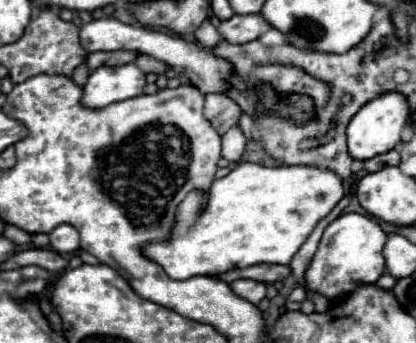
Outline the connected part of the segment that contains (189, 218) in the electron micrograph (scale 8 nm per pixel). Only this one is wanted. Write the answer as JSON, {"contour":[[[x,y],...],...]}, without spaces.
{"contour":[[[240,162],[228,176],[214,180],[208,196],[208,206],[198,214],[198,192],[190,192],[178,206],[176,226],[170,240],[150,244],[144,254],[158,262],[172,280],[188,280],[192,276],[216,276],[234,268],[248,268],[254,264],[290,264],[316,224],[328,216],[344,198],[342,180],[330,172],[314,166],[278,166],[268,168],[260,164]]]}

